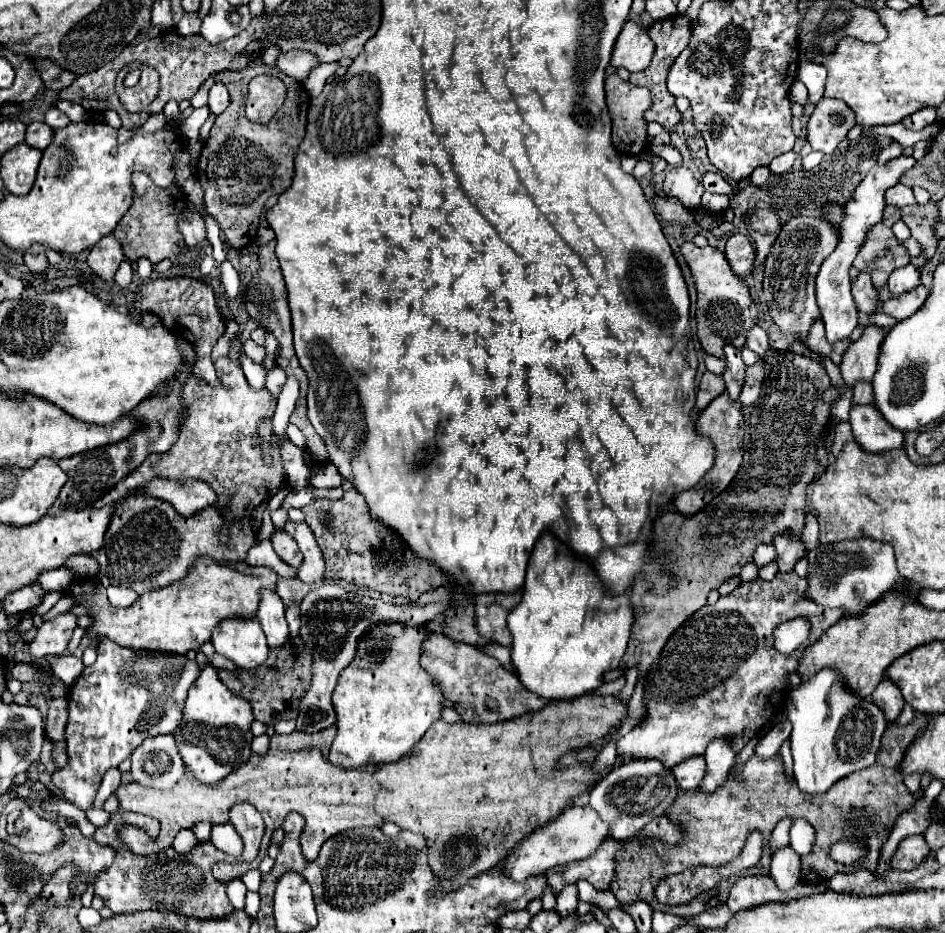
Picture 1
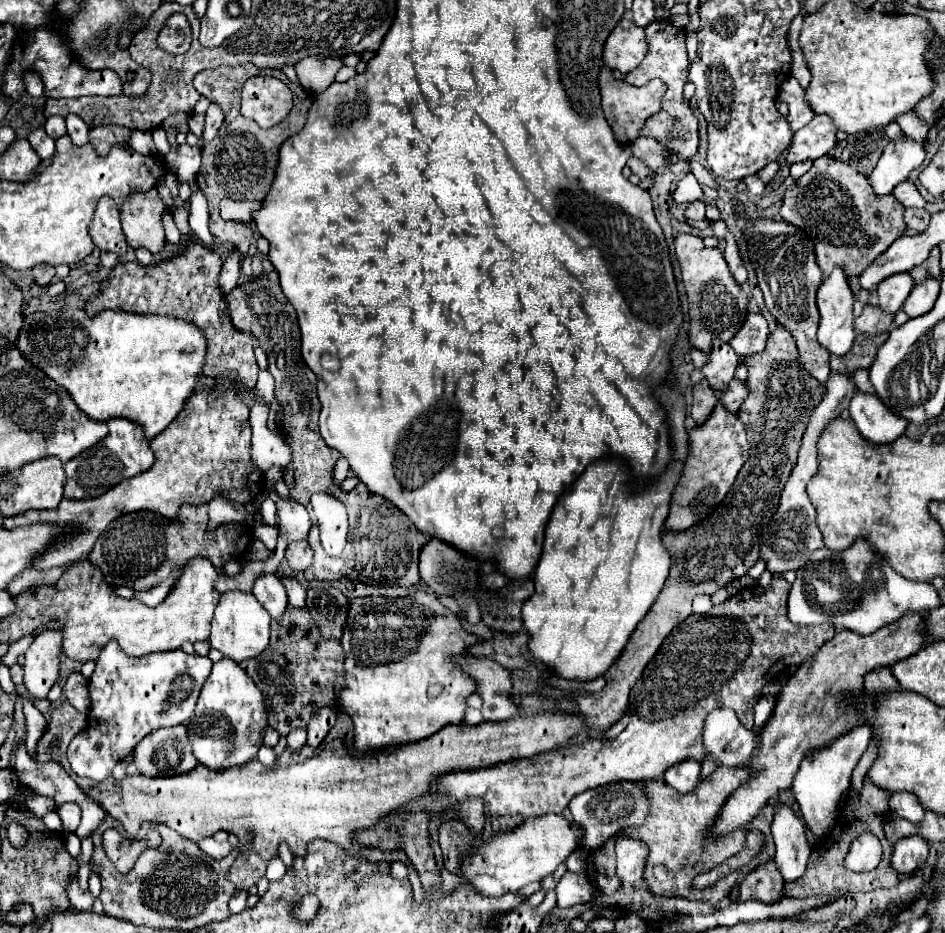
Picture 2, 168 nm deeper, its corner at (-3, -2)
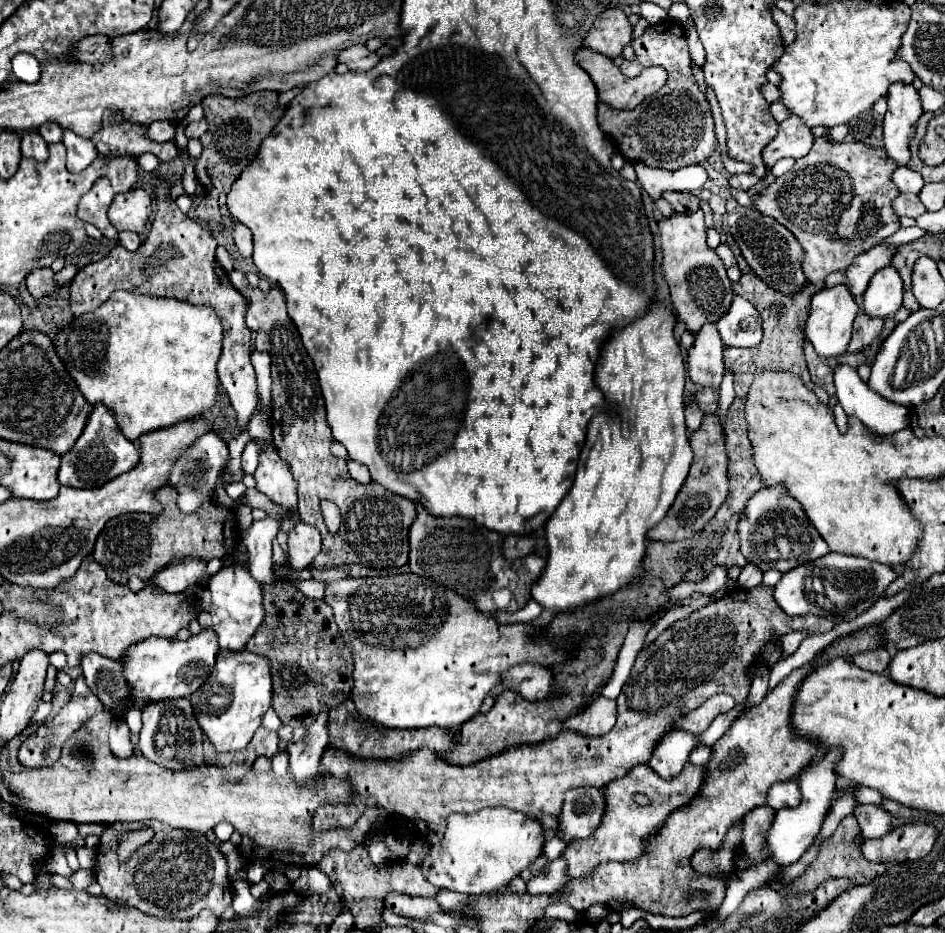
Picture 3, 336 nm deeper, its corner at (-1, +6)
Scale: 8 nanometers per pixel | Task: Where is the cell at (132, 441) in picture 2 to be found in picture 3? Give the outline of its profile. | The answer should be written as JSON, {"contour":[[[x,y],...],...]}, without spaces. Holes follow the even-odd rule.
{"contour":[[[98,402],[92,406],[84,432],[76,440],[74,448],[62,456],[62,464],[58,470],[58,482],[70,488],[96,488],[132,470],[138,464],[138,458],[140,458],[140,450],[130,440],[124,438],[124,434],[118,430],[114,422],[114,416],[106,410],[106,406]]]}

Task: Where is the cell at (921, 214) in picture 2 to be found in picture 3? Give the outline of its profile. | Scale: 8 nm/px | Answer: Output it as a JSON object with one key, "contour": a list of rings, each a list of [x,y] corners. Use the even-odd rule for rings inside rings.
{"contour":[[[898,194],[894,198],[894,204],[892,204],[894,212],[898,216],[910,216],[910,218],[918,218],[920,214],[926,212],[924,204],[920,202],[918,194]]]}

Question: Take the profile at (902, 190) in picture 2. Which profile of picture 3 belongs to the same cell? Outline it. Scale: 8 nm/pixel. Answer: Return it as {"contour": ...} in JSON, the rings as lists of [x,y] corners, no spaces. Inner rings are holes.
{"contour":[[[900,166],[896,172],[894,172],[894,178],[892,178],[898,186],[900,192],[912,192],[912,194],[918,194],[924,186],[924,180],[918,172],[910,170],[908,166]]]}

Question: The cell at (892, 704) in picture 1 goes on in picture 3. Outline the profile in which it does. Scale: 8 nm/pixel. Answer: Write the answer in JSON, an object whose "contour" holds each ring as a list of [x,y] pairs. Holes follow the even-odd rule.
{"contour":[[[878,646],[874,650],[866,650],[866,652],[860,652],[860,654],[854,654],[852,656],[852,662],[862,668],[862,670],[868,670],[868,672],[878,672],[882,674],[888,664],[890,664],[890,654],[886,650],[886,646]]]}

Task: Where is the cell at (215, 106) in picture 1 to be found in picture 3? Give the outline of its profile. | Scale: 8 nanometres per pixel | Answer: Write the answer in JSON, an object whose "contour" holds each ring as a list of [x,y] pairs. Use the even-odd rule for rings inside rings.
{"contour":[[[202,118],[200,122],[192,122],[192,124],[188,124],[186,130],[184,130],[186,138],[200,138],[204,132],[206,132],[206,120],[204,120],[204,118]]]}

